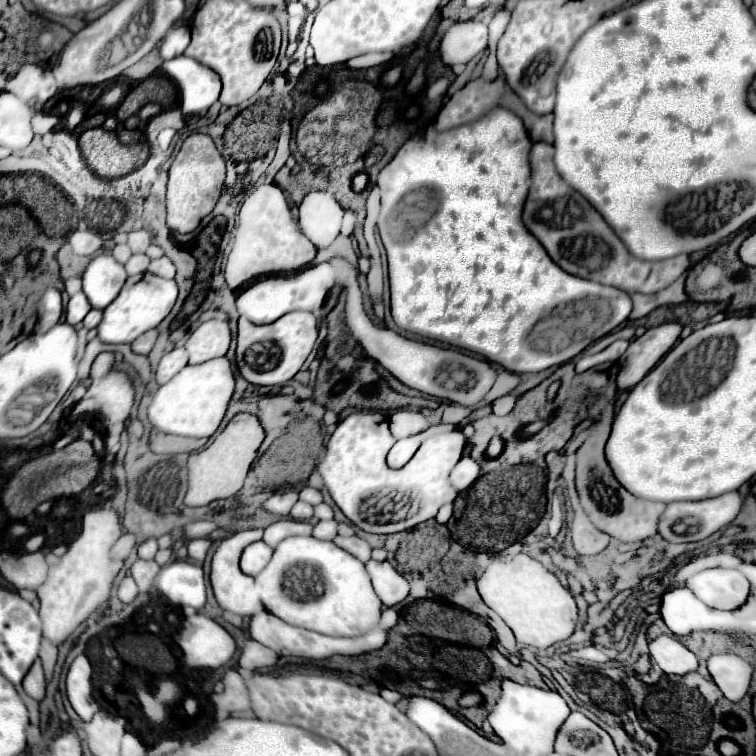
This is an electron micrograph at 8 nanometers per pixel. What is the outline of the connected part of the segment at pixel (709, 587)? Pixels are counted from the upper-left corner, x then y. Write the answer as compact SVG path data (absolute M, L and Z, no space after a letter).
M712 568L688 578L686 582L696 590L696 594L702 596L708 606L718 610L736 610L750 594L750 582L740 570Z

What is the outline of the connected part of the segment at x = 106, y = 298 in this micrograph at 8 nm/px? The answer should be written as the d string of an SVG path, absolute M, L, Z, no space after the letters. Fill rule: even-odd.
M110 252L92 258L84 272L84 294L94 308L104 310L120 294L128 274Z

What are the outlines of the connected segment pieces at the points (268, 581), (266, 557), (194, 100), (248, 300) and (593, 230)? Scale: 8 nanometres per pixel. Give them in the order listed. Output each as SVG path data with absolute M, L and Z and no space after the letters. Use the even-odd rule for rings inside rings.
M288 538L284 544L278 546L268 568L256 576L256 586L266 610L272 612L274 616L280 616L288 624L314 630L320 634L328 634L328 636L362 636L370 632L380 622L382 602L372 588L372 580L366 572L366 564L360 562L350 552L338 548L334 542L312 540L312 544L308 544L308 540L312 538ZM296 562L312 562L322 568L324 594L318 596L316 600L302 602L302 600L294 600L284 592L282 566L290 568L288 564L296 564Z
M254 542L252 546L248 546L244 550L244 556L240 560L242 572L248 576L256 576L258 572L262 572L266 568L272 554L274 554L272 546L268 546L266 542Z
M176 56L162 64L164 72L178 82L184 114L204 114L220 96L220 76L188 56Z
M324 262L324 264L312 266L312 268L300 270L292 276L262 278L262 280L250 284L248 288L244 288L242 294L236 298L238 312L242 316L250 318L250 322L256 322L256 324L272 324L280 316L284 316L288 312L294 312L294 310L304 310L304 312L310 312L318 318L324 318L324 314L326 314L326 296L336 284L336 278L332 278L328 270L330 270L330 264Z
M536 142L532 146L530 152L532 184L524 206L524 224L562 270L586 280L620 288L624 292L654 294L676 282L676 278L680 278L690 268L688 254L680 254L660 262L648 262L632 256L626 250L624 242L600 216L600 212L594 206L590 206L590 202L580 192L576 192L562 180L552 158L554 158L552 144Z

